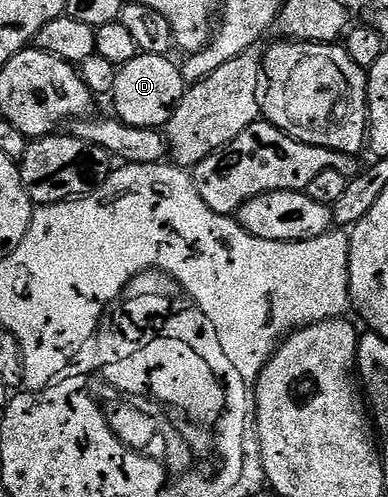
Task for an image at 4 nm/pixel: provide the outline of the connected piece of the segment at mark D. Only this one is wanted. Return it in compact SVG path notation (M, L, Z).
M139 54L132 58L132 62L121 65L116 74L116 86L112 97L113 115L128 126L165 129L188 87L185 78L182 77L181 67L177 63L174 65L172 61L170 56Z

